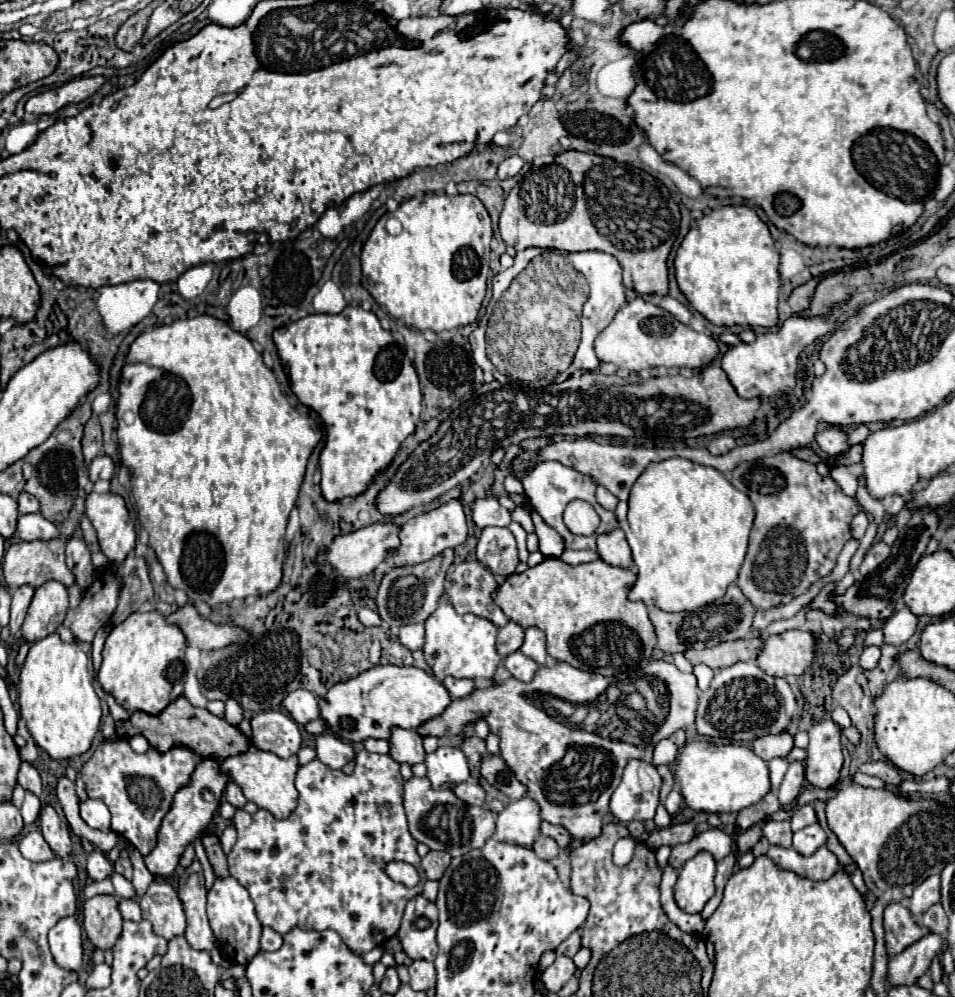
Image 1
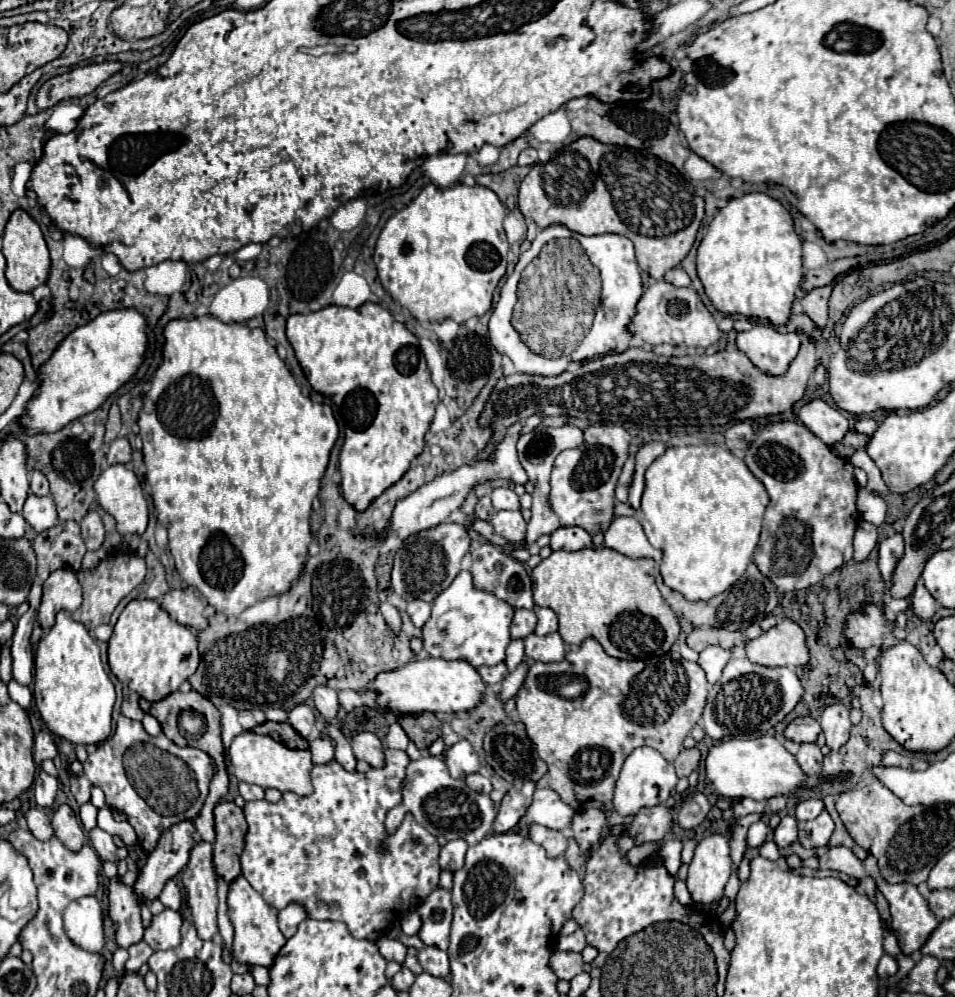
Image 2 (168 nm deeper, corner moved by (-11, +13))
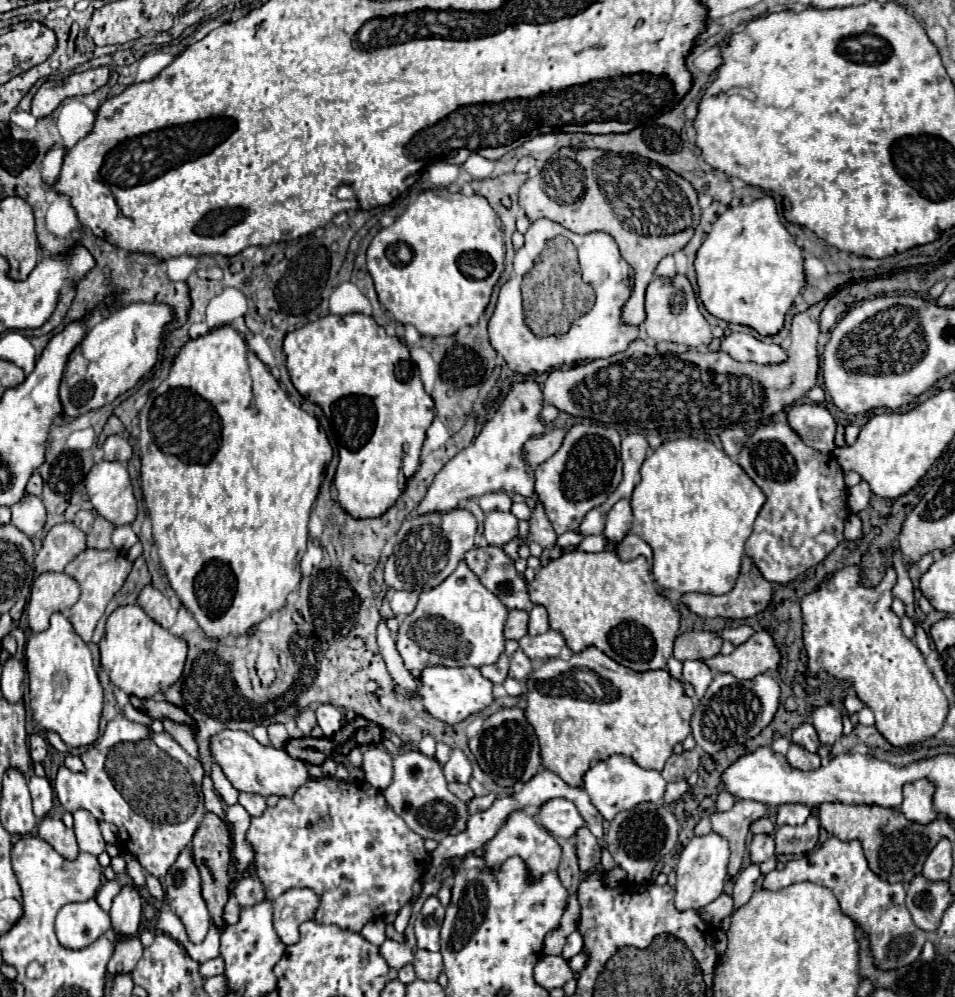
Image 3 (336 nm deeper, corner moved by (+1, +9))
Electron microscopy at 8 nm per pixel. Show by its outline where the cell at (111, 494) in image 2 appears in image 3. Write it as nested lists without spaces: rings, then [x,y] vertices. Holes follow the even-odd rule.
[[[106,460],[94,464],[86,478],[86,492],[94,510],[116,528],[134,522],[136,498],[124,464]]]

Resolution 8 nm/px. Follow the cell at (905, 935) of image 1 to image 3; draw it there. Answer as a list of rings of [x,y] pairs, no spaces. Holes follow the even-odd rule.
[[[830,836],[812,854],[788,862],[784,870],[772,870],[770,874],[766,874],[764,888],[780,890],[804,880],[826,886],[834,892],[842,912],[848,914],[856,924],[860,924],[868,932],[874,960],[882,970],[908,966],[920,956],[922,946],[926,942],[926,932],[912,922],[912,916],[904,904],[906,898],[904,886],[900,882],[888,884],[876,878],[876,874],[872,874],[872,870],[868,868],[868,862],[862,854],[862,846],[858,840],[842,842],[836,836]]]

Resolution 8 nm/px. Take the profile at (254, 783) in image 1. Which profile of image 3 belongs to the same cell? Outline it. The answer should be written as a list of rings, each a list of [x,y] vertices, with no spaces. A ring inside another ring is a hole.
[[[222,730],[212,738],[210,744],[212,744],[212,756],[220,764],[230,784],[240,792],[254,792],[260,796],[270,796],[270,794],[292,796],[310,778],[308,766],[304,762],[288,756],[284,750],[260,744],[248,732]]]

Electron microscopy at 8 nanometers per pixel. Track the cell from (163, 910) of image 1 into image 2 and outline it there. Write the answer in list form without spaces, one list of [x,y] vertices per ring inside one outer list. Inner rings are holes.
[[[168,880],[162,894],[160,894],[160,902],[166,906],[166,908],[172,908],[172,910],[180,910],[180,904],[182,904],[182,892],[178,888],[178,884],[174,880]]]

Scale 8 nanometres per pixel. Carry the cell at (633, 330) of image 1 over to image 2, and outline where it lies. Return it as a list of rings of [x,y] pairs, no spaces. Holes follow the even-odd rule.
[[[656,280],[644,292],[638,302],[638,314],[634,316],[630,330],[634,336],[640,336],[646,344],[676,344],[690,348],[708,348],[720,340],[720,330],[714,316],[708,312],[700,296],[692,288],[676,288],[664,280]]]

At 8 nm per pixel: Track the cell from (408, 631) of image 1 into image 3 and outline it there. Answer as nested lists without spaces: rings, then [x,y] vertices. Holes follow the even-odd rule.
[[[394,592],[390,600],[390,606],[398,618],[412,614],[416,604],[418,604],[418,594],[412,594],[412,592]]]

